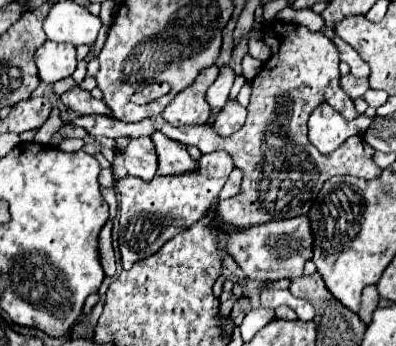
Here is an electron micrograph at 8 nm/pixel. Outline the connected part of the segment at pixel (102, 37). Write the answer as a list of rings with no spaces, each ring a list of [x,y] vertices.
[[[103,24],[103,26],[101,26],[101,32],[99,32],[95,44],[93,44],[93,52],[85,58],[85,62],[91,62],[91,58],[97,58],[97,56],[101,54],[101,50],[103,50],[103,46],[105,46],[105,42],[107,42],[107,32],[109,32],[109,26]]]

